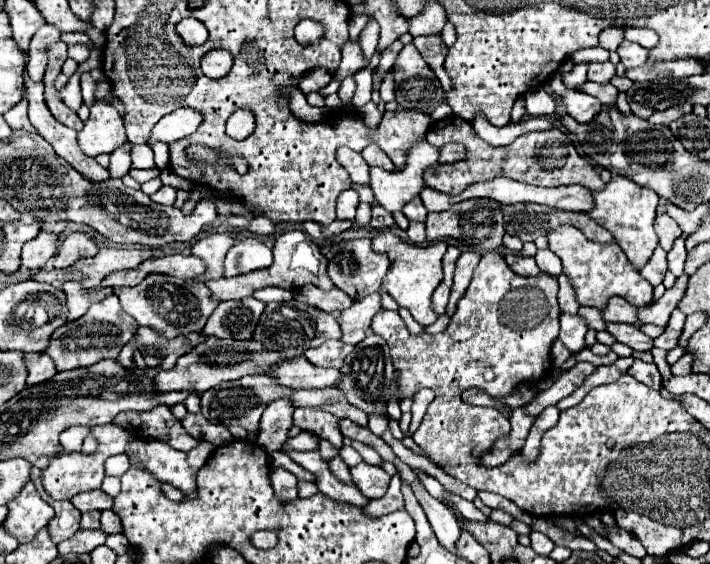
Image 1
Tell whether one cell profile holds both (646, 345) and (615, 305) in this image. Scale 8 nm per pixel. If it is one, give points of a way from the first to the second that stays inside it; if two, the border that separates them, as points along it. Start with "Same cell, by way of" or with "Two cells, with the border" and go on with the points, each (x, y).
Two cells, with the border (607, 322), (627, 323), (640, 328)

